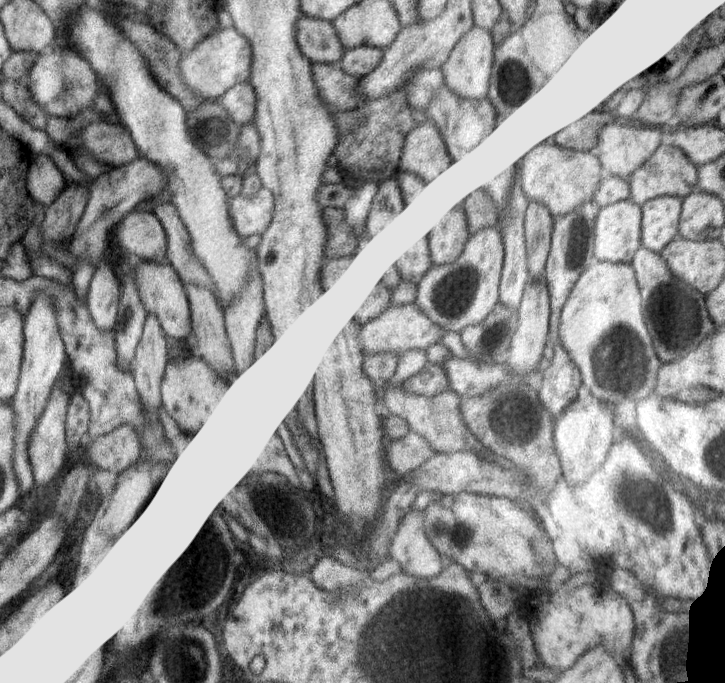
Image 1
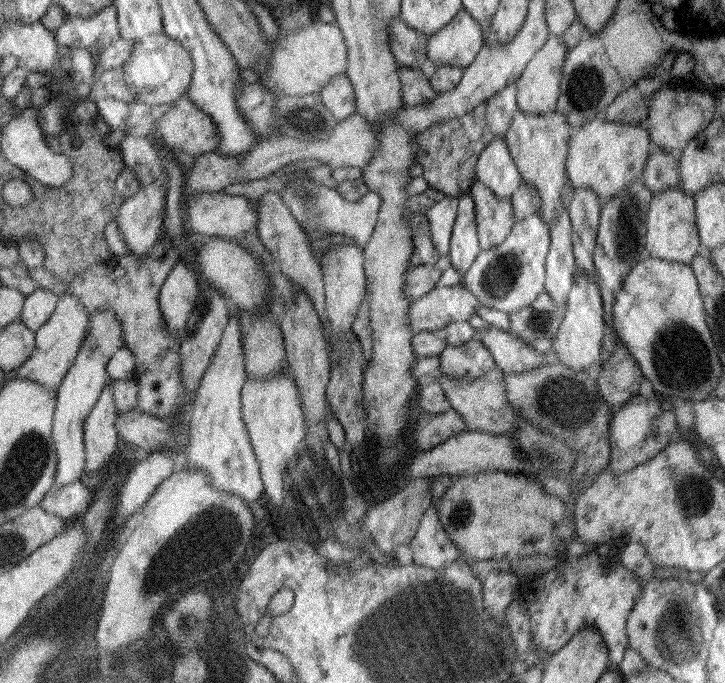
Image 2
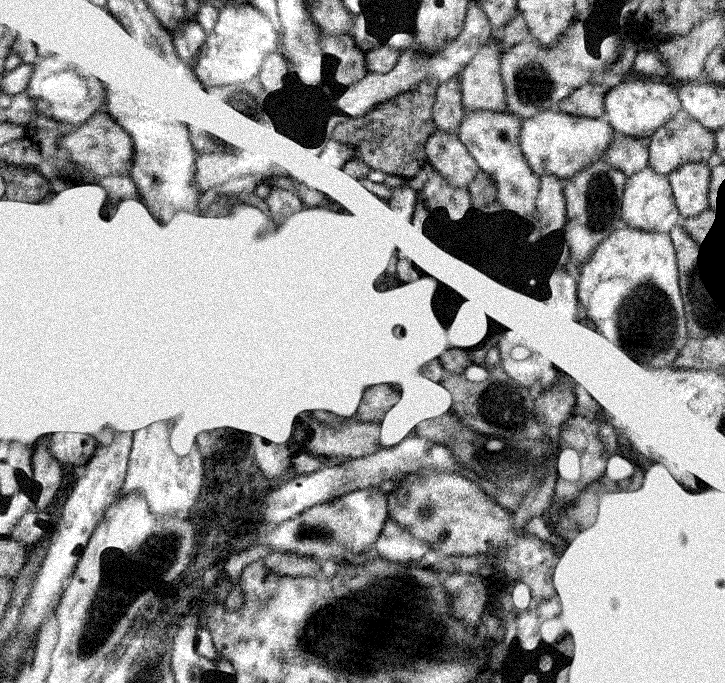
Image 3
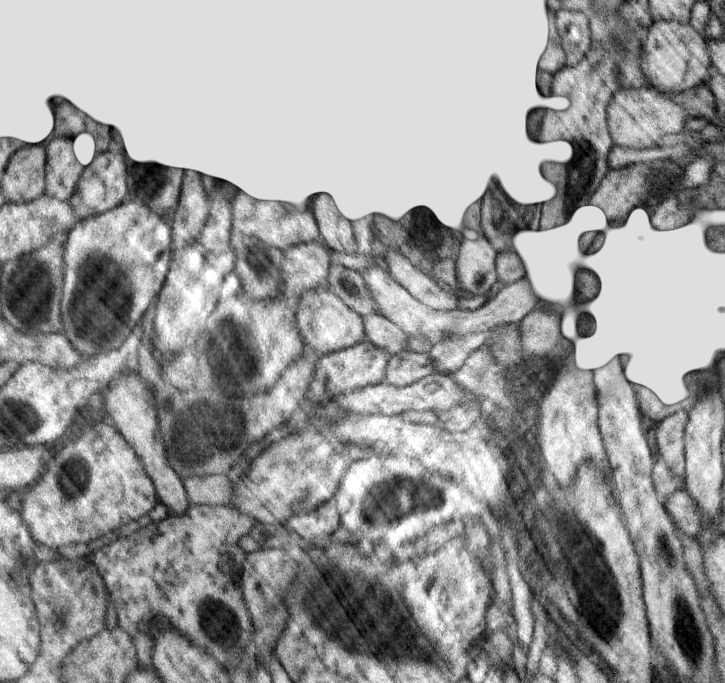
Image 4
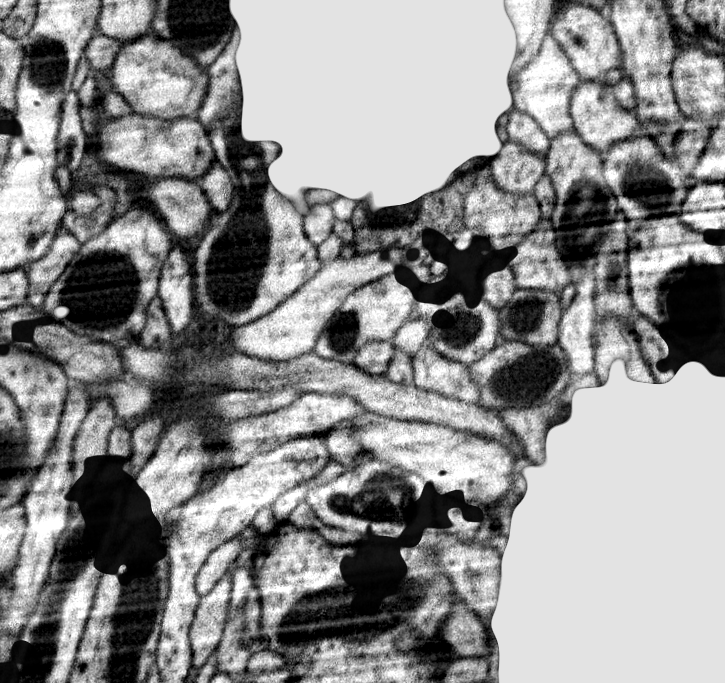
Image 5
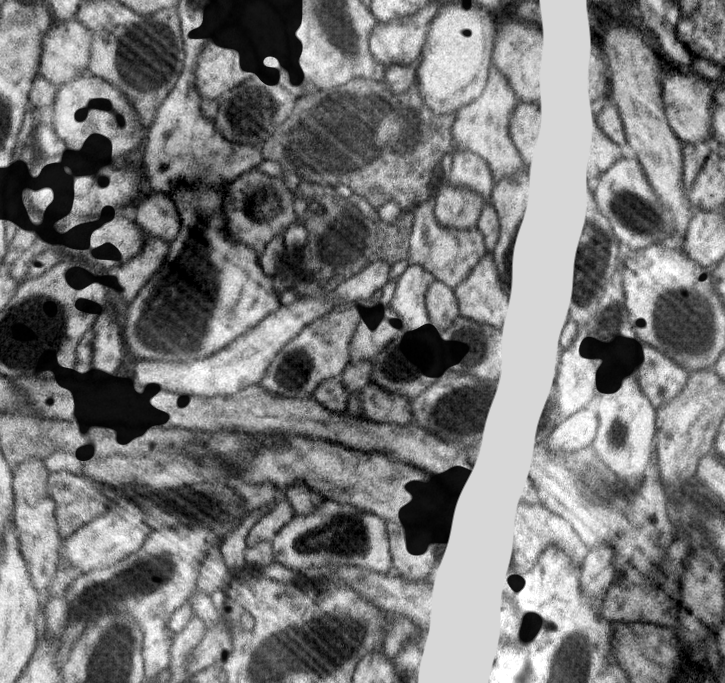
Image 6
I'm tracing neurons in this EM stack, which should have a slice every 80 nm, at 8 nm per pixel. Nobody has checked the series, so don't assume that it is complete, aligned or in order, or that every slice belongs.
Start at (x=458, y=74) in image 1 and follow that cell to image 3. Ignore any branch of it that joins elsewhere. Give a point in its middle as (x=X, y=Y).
(x=484, y=90)

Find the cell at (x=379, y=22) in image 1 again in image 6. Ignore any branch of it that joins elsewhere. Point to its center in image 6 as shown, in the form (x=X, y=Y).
(x=397, y=44)

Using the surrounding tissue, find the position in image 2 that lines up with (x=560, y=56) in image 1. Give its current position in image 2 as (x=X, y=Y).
(x=642, y=55)

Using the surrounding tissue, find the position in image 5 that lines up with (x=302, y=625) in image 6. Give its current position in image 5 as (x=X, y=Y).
(x=333, y=589)

